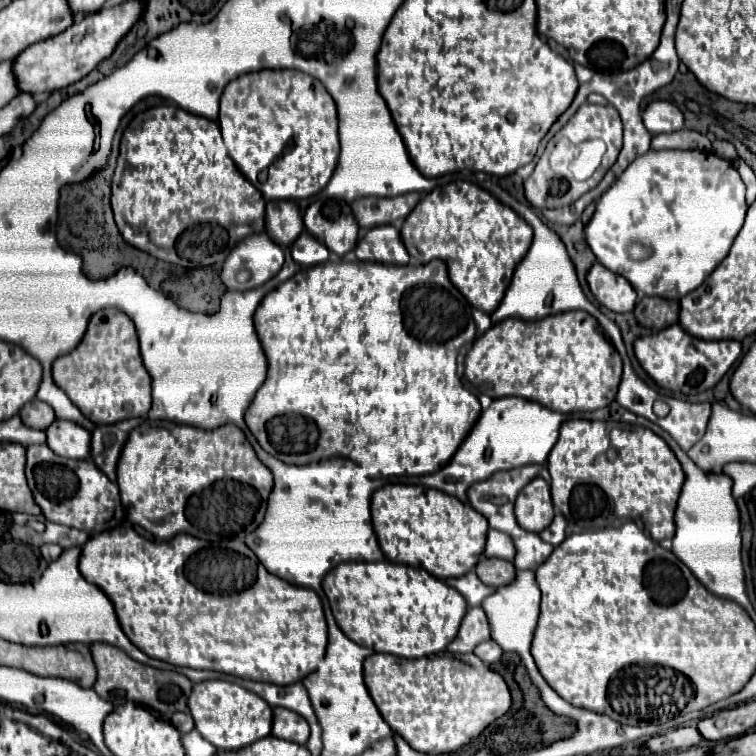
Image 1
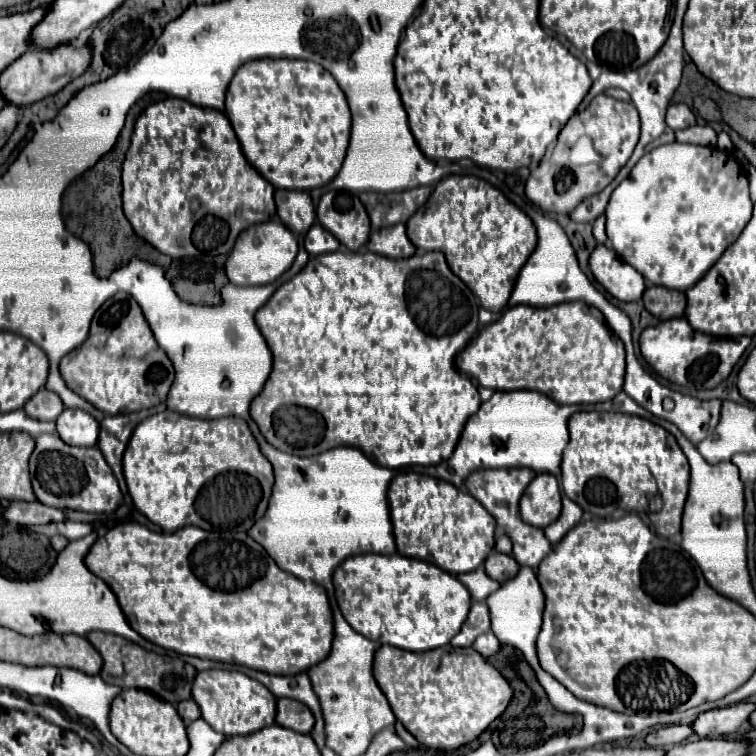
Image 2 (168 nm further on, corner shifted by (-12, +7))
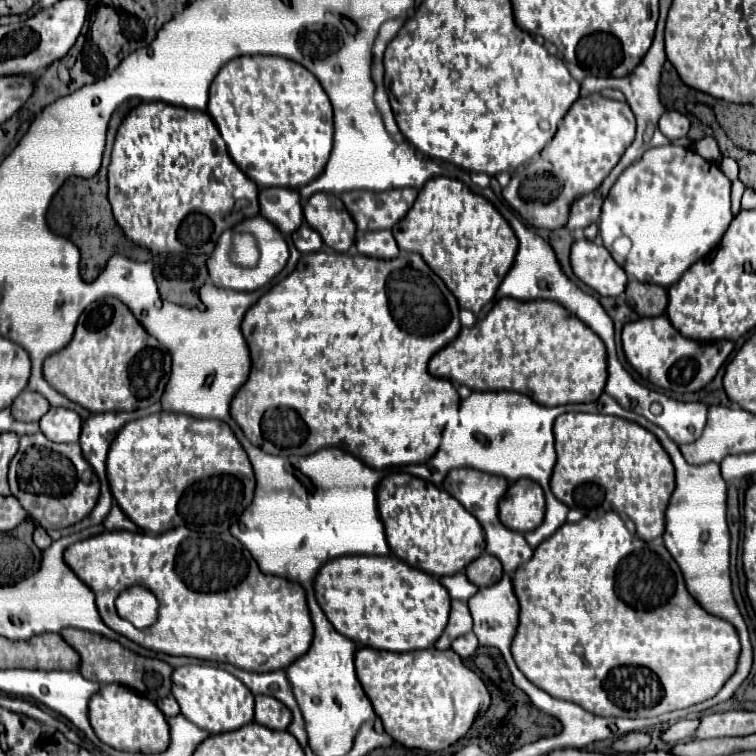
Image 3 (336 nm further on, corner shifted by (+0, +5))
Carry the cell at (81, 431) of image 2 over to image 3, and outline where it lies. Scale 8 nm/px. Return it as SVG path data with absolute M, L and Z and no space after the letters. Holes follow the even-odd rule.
M52 407L40 419L42 433L56 443L76 443L80 437L80 425L82 421L78 413L64 407Z

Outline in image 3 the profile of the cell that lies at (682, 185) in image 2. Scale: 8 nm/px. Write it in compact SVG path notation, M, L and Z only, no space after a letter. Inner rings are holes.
M666 145L650 149L640 161L636 161L636 165L624 169L620 181L616 181L616 185L604 199L600 235L608 249L612 249L612 241L616 241L618 237L628 237L632 241L632 251L622 263L622 269L628 275L634 275L638 281L644 283L670 287L682 277L684 269L688 269L702 255L718 245L730 221L730 181L720 171L720 167L702 159L688 147Z

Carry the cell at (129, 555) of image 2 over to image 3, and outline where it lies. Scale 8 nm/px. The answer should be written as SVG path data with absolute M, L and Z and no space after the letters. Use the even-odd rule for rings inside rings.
M176 527L166 533L144 535L130 531L104 531L100 535L88 537L70 545L64 551L64 561L72 571L94 591L96 605L102 621L114 629L116 633L132 639L134 643L168 655L186 655L198 659L210 659L218 663L232 663L244 671L278 671L286 669L292 661L296 661L302 653L308 651L312 643L312 621L306 605L306 593L300 583L288 581L276 575L264 575L252 555L236 541L228 529L214 527L212 533L198 533L188 527ZM200 541L208 541L212 545L210 555L202 555L204 551L192 551L190 545ZM128 585L144 585L152 589L156 597L160 597L160 621L152 625L152 629L136 629L128 625L128 621L120 619L114 611L114 599Z

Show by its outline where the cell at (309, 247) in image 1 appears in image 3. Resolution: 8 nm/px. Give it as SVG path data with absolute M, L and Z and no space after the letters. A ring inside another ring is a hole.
M308 223L300 225L300 229L292 233L292 241L300 253L314 253L322 247L322 237Z

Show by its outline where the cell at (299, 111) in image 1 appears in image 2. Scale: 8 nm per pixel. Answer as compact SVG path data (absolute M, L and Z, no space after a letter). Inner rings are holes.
M256 59L244 63L226 93L226 115L246 159L278 189L310 191L328 185L340 171L350 141L352 114L336 79L320 65L298 59Z

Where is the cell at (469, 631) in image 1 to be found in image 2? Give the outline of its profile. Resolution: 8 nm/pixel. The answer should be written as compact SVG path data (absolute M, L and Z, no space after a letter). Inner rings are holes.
M474 601L472 603L472 611L468 613L468 623L464 623L464 627L460 629L460 635L456 635L456 639L452 639L454 647L470 647L478 635L488 633L490 631L490 609L488 605L482 601Z

